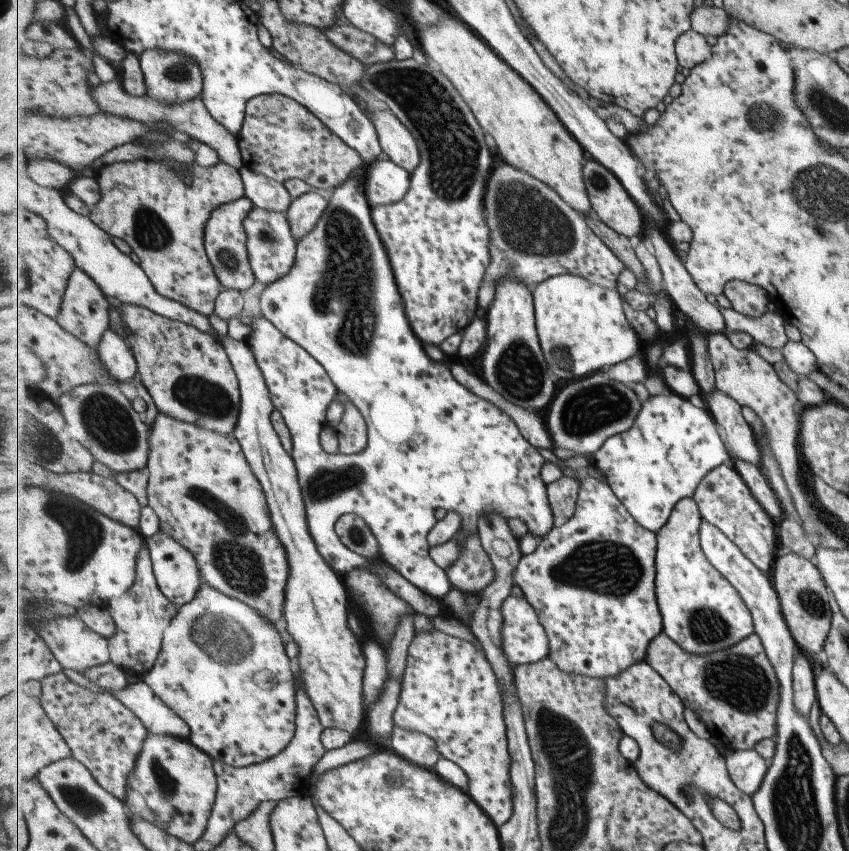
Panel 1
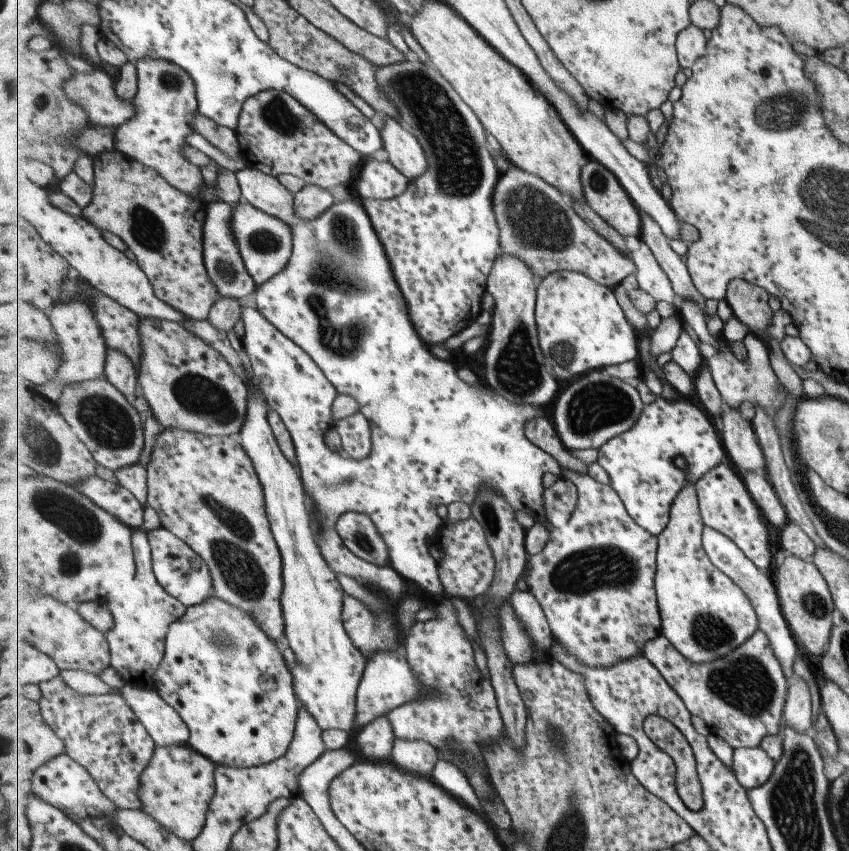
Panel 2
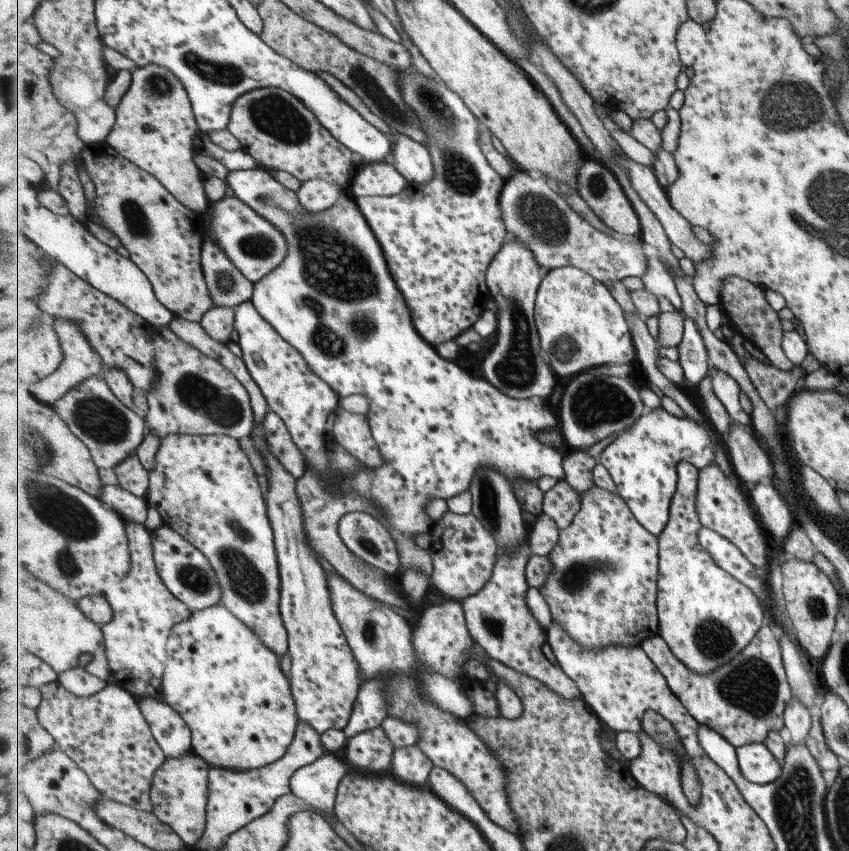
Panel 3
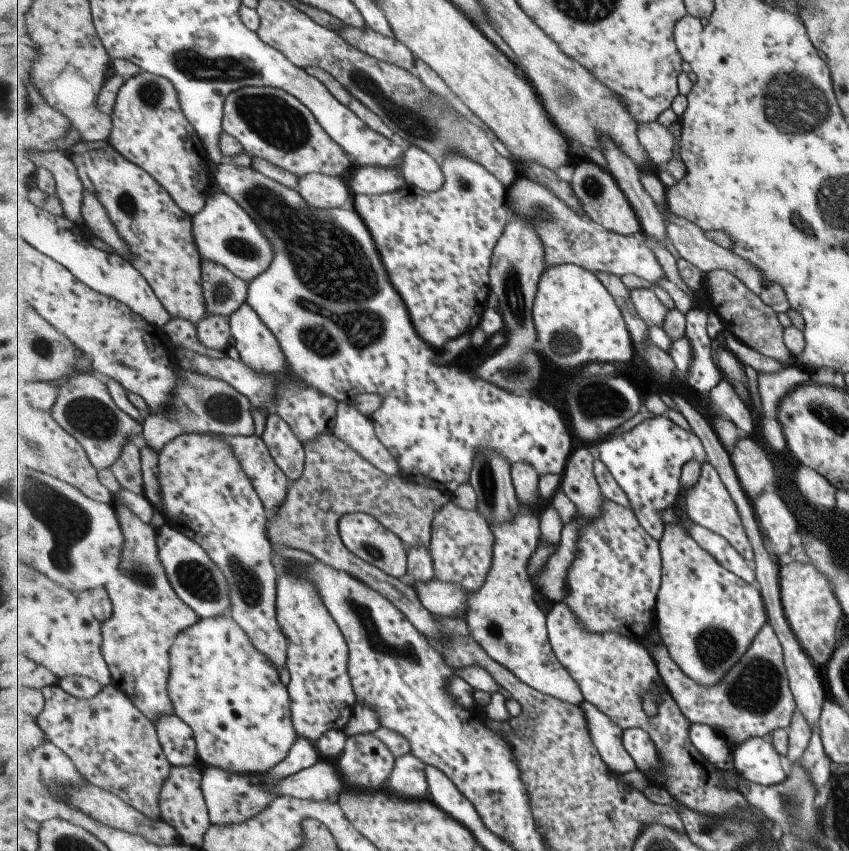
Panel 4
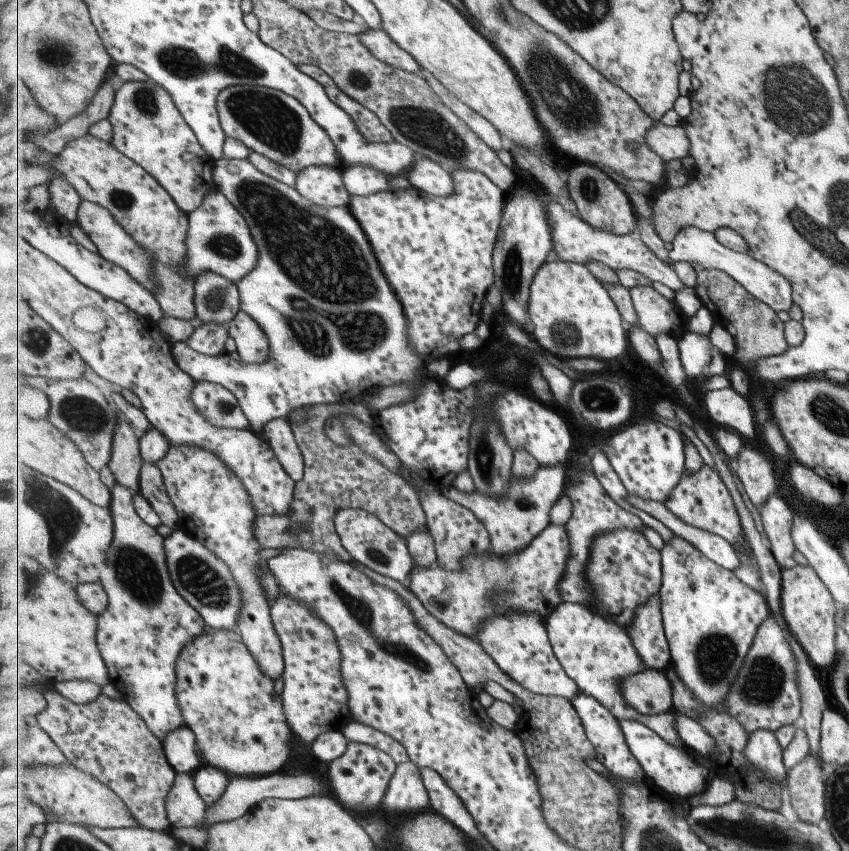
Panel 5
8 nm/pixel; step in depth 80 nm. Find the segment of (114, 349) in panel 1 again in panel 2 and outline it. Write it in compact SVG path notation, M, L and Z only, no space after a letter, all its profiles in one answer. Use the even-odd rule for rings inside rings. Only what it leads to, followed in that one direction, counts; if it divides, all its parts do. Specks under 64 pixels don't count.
M107 350L104 379L111 382L123 395L137 396L140 392L139 373L131 358L123 352Z

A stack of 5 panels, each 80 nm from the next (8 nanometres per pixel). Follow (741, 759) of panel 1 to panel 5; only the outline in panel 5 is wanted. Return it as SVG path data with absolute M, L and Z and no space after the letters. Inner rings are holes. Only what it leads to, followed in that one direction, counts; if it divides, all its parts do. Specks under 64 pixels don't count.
M763 729L751 733L746 748L746 758L759 775L770 777L771 781L779 783L784 779L785 770L783 770L784 764L781 764L781 746L777 742L775 733Z

